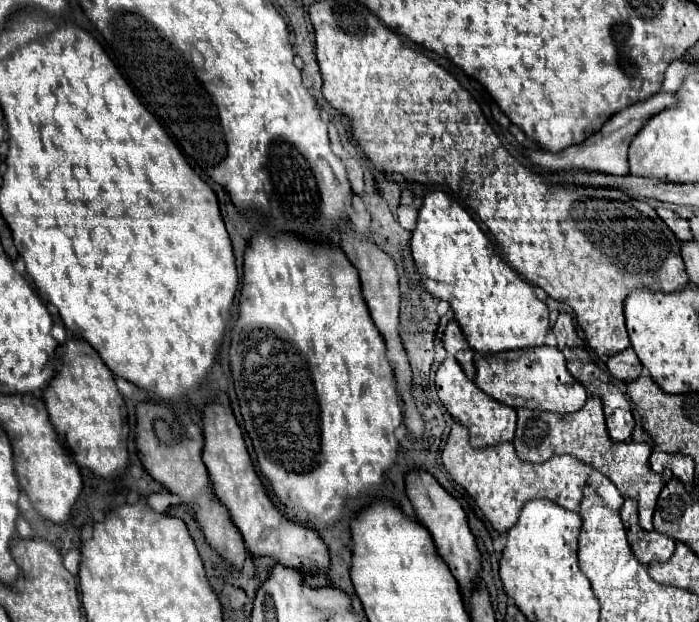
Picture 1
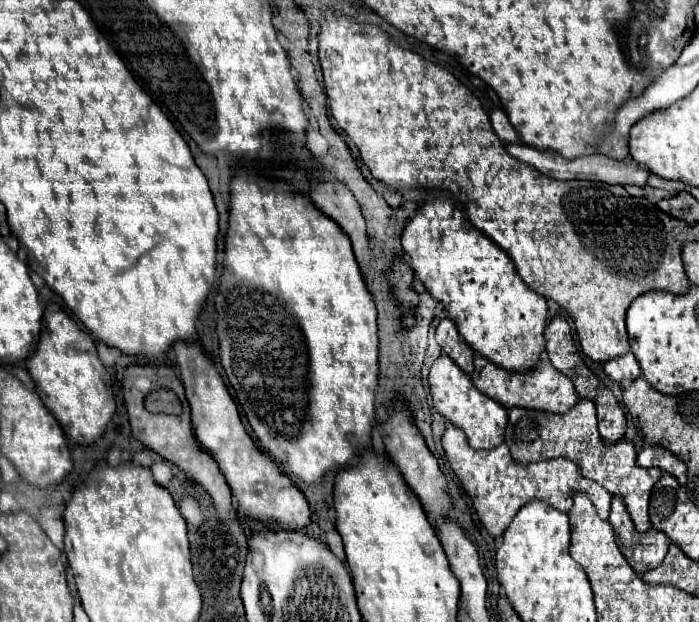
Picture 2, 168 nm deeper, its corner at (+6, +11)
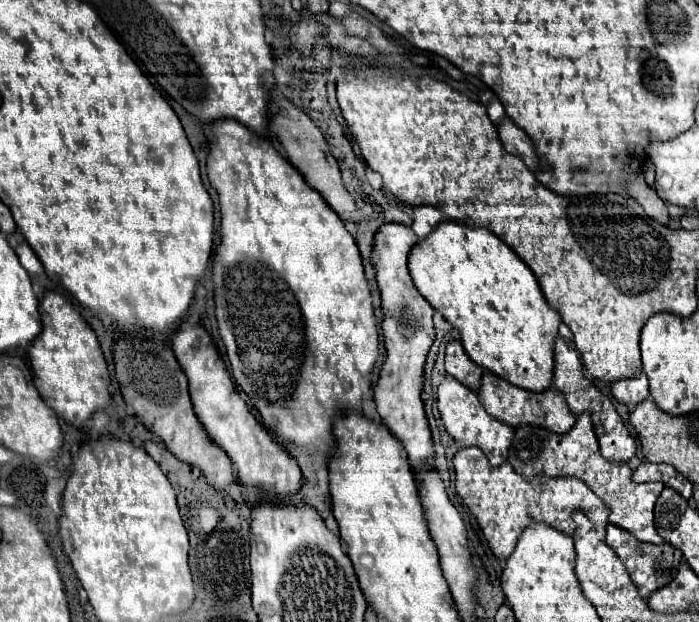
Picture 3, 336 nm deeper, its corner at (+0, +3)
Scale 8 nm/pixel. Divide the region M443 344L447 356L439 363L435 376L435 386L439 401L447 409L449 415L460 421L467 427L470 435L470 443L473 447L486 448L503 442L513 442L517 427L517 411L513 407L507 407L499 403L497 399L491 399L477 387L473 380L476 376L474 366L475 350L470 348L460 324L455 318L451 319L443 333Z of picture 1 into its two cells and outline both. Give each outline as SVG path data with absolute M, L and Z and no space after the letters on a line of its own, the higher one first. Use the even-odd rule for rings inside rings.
M455 318L447 323L445 333L443 334L442 341L447 355L451 355L458 361L459 366L462 367L468 379L474 380L476 376L473 360L475 350L470 348L463 331L461 331L460 324L458 324Z
M447 355L439 364L440 367L435 374L438 399L449 415L467 427L472 446L486 448L494 444L513 442L517 427L515 408L507 407L504 403L499 403L497 399L491 399L490 395L479 389L473 380L468 379L458 361L451 355Z

